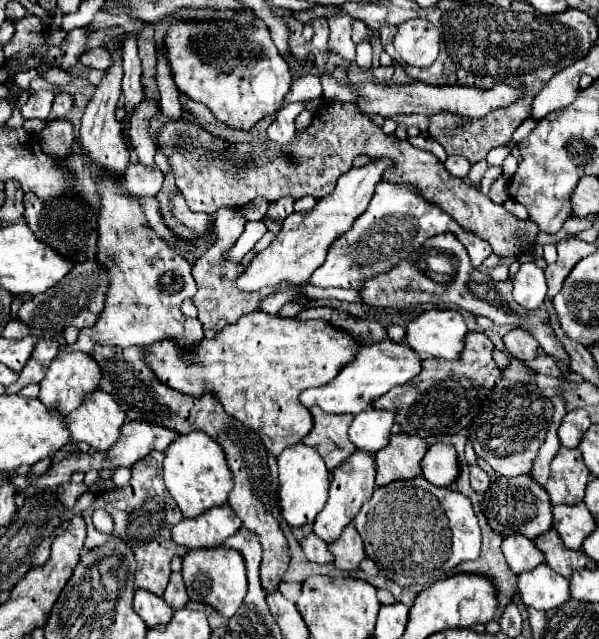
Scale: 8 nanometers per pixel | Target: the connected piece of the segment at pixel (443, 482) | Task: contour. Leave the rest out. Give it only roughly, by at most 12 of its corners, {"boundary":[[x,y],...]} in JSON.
{"boundary":[[433,444],[421,460],[431,484],[449,488],[459,474],[455,448]]}

